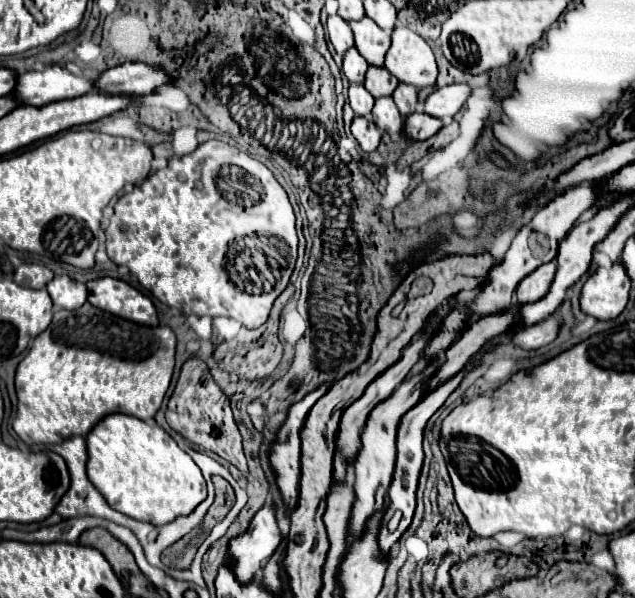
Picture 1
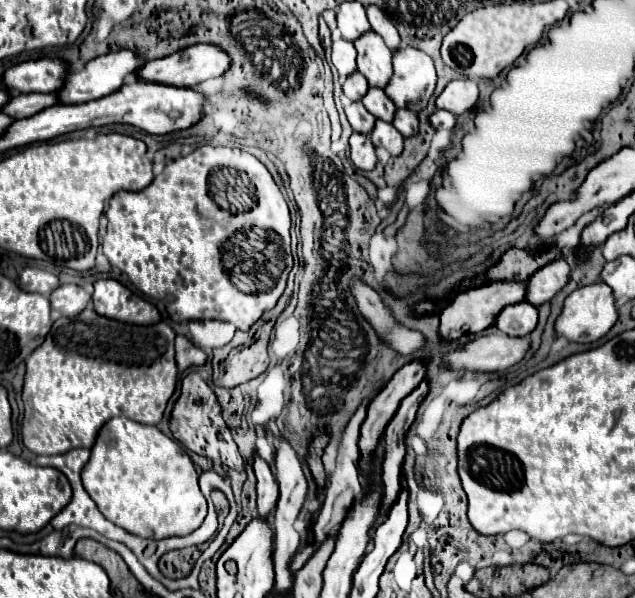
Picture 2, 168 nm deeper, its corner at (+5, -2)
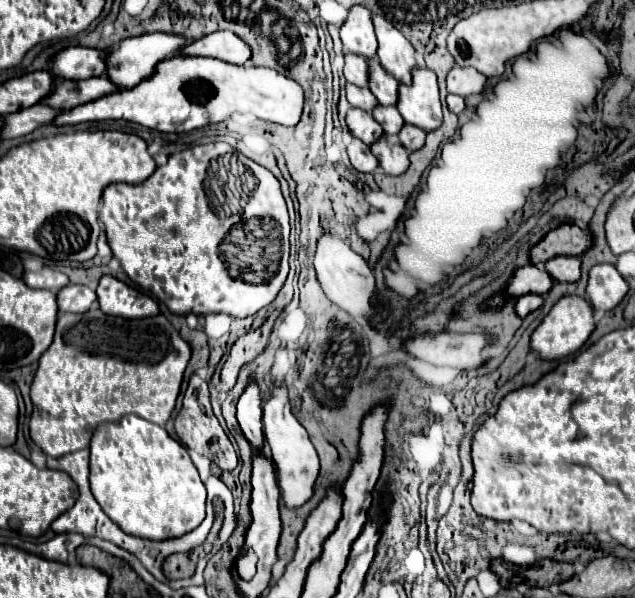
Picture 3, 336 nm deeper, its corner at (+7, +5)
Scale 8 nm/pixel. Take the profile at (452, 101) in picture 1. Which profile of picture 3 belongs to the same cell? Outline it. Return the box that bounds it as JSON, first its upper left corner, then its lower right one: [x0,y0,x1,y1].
[446,66,486,98]

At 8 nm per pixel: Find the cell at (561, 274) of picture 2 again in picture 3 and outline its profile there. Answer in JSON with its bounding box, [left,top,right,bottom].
[544,256,580,282]

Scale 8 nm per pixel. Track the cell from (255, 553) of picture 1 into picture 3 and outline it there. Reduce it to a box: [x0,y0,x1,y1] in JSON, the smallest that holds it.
[238,384,264,452]

